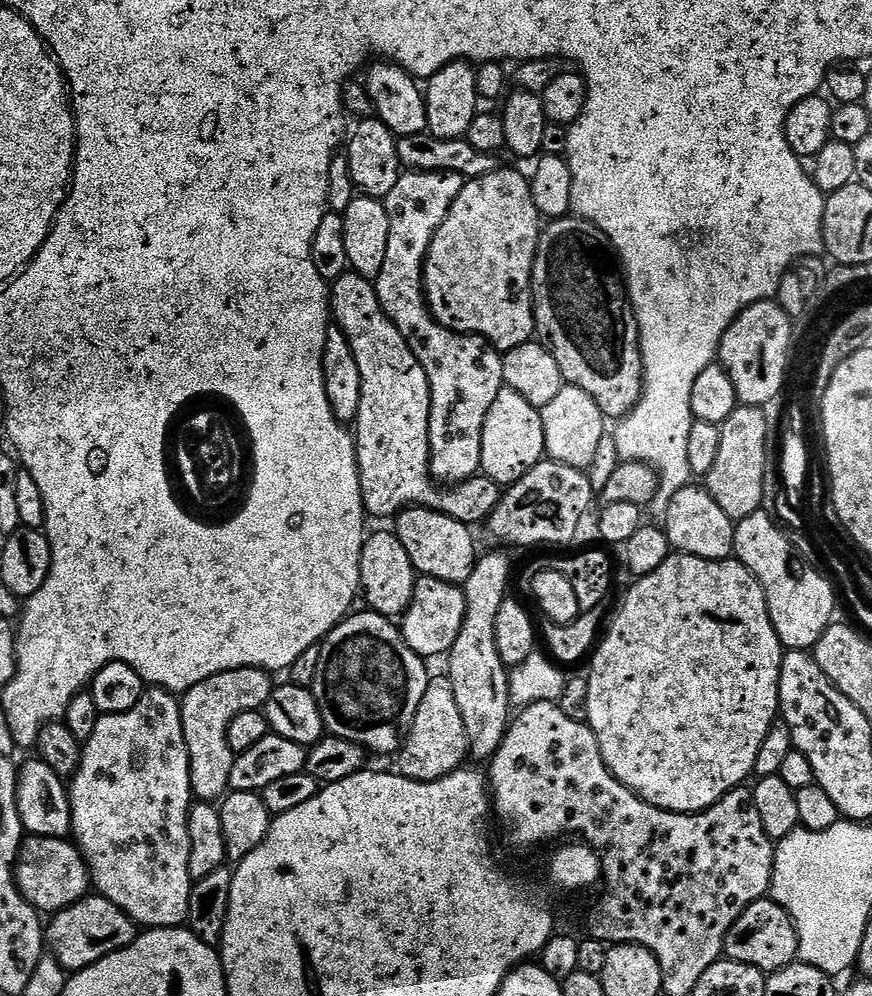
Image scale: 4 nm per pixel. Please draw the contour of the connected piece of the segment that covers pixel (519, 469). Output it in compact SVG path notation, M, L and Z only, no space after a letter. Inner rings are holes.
M501 388L482 426L480 472L498 485L516 484L534 465L545 459L545 456L540 409L526 402L526 398L522 398L522 394L518 394L513 388Z

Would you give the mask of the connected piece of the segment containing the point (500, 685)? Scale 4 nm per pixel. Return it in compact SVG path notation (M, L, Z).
M496 551L500 552L492 552L489 556L481 555L477 559L470 578L462 586L468 603L466 618L462 622L462 634L458 634L458 642L454 642L452 651L446 657L446 675L452 681L454 697L457 698L458 708L465 722L471 759L484 762L491 761L495 756L510 723L510 672L504 667L496 649L494 618L498 618L498 610L509 595L508 579L512 576L512 560L504 553L507 551Z

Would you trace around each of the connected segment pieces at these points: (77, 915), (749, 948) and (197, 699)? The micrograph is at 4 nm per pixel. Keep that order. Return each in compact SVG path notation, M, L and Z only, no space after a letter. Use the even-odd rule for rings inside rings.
M89 894L77 904L63 908L51 917L52 925L46 928L46 944L51 955L69 973L80 972L86 966L106 958L111 952L133 944L138 935L138 925L114 902L99 894Z
M771 898L755 900L738 918L738 922L730 926L724 943L724 956L727 959L754 966L765 974L779 972L781 968L793 963L799 950L798 934L790 914Z
M239 668L238 670L226 670L222 674L214 674L214 678L206 678L206 682L198 682L198 686L194 686L189 692L183 693L180 700L182 734L184 735L186 750L190 758L192 795L197 801L216 802L229 791L230 770L234 759L234 754L228 745L230 722L234 722L234 718L243 712L254 712L263 709L270 698L273 687L273 677L265 669Z

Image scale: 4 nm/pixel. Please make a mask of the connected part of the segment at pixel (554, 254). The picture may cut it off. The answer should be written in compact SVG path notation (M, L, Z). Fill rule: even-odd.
M569 214L551 221L541 231L536 247L532 267L532 313L536 319L535 335L558 362L565 381L586 390L586 394L598 402L605 418L623 418L639 404L644 392L644 363L640 357L638 329L625 288L626 280L613 256L614 249L604 233L587 220Z

